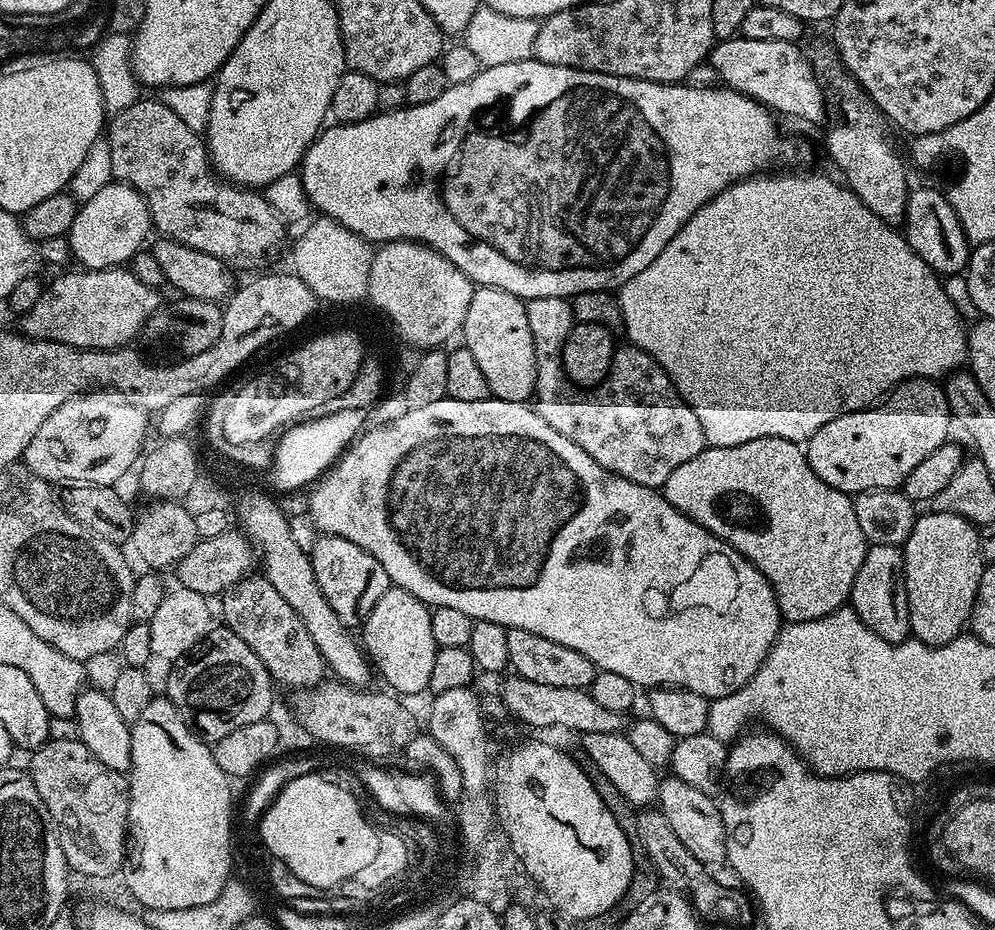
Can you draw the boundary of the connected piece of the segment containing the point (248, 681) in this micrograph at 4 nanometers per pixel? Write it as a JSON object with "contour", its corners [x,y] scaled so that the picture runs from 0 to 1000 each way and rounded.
{"contour":[[[222,673],[223,675],[216,674],[212,676],[207,685],[204,687],[203,691],[200,694],[199,702],[202,701],[197,708],[196,705],[190,706],[189,709],[180,711],[176,713],[172,718],[174,718],[169,727],[169,731],[167,733],[166,745],[170,753],[173,754],[173,757],[176,758],[178,762],[181,763],[181,767],[189,776],[192,778],[192,782],[198,787],[198,790],[201,791],[202,795],[209,797],[210,799],[217,799],[227,791],[227,789],[231,789],[233,785],[237,785],[242,781],[250,780],[253,776],[263,775],[268,773],[272,769],[272,761],[275,755],[275,744],[273,740],[275,740],[275,732],[271,728],[270,723],[268,723],[267,717],[264,712],[261,710],[259,704],[243,688],[243,686],[239,685],[236,682],[233,675]]]}

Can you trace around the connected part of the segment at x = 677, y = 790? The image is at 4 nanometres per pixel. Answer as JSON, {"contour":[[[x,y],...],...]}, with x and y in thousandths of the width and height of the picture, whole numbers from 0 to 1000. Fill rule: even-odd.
{"contour":[[[676,832],[669,833],[661,843],[661,869],[666,873],[669,884],[673,884],[677,897],[702,923],[709,934],[716,935],[719,929],[727,930],[732,924],[730,918],[730,888],[726,884],[724,865],[718,857],[708,854],[698,845],[693,845],[685,837]]]}

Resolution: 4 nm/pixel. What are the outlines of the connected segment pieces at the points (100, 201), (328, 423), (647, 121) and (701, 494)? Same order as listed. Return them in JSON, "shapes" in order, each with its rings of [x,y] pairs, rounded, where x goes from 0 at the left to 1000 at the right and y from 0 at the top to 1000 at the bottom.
{"shapes":[[[[114,196],[103,200],[94,213],[83,216],[77,223],[76,239],[70,260],[115,260],[121,263],[121,275],[131,277],[148,256],[149,249],[145,246],[145,241],[153,241],[153,231],[145,211],[138,202],[124,196]]],[[[366,440],[341,441],[334,446],[321,446],[290,459],[275,480],[275,494],[267,510],[272,523],[283,529],[293,529],[315,522],[363,468],[369,457],[368,448],[370,443]]],[[[534,62],[532,65],[519,66],[483,74],[480,83],[474,84],[472,88],[451,91],[447,94],[447,96],[448,97],[442,100],[437,106],[434,105],[416,114],[400,116],[390,120],[378,120],[366,129],[361,129],[359,132],[341,132],[327,137],[316,149],[303,172],[302,190],[308,212],[319,227],[320,225],[322,226],[320,227],[321,229],[343,240],[346,244],[367,256],[367,258],[374,262],[385,262],[398,258],[416,258],[423,260],[434,266],[452,280],[452,282],[473,300],[477,306],[509,312],[511,315],[515,315],[526,323],[543,319],[576,320],[581,315],[587,315],[589,313],[614,313],[625,309],[626,305],[633,303],[633,299],[641,295],[642,291],[651,287],[652,284],[661,276],[663,271],[665,271],[666,267],[670,265],[670,260],[677,256],[681,247],[685,247],[685,243],[689,243],[689,239],[694,232],[706,222],[710,222],[710,217],[714,217],[726,204],[730,204],[735,198],[740,197],[741,194],[759,190],[769,183],[779,182],[781,180],[779,176],[800,175],[802,176],[800,178],[807,177],[804,175],[812,168],[812,159],[806,152],[788,151],[787,144],[784,143],[783,135],[780,134],[781,126],[777,124],[773,117],[769,116],[767,112],[754,106],[752,103],[747,103],[744,99],[739,99],[737,95],[729,95],[727,92],[701,92],[695,88],[684,88],[682,90],[655,89],[653,87],[601,80],[600,77],[581,75],[579,73],[553,71],[553,69],[549,69],[549,67]]],[[[758,471],[757,474],[746,475],[745,478],[730,480],[729,482],[709,481],[699,491],[693,492],[685,501],[681,501],[666,520],[665,530],[668,539],[675,545],[679,545],[685,554],[691,555],[697,561],[716,571],[722,578],[729,581],[742,596],[746,596],[768,620],[774,626],[774,630],[780,640],[780,646],[784,653],[784,661],[791,670],[802,668],[817,668],[818,665],[829,663],[838,656],[849,653],[853,648],[858,630],[859,618],[862,617],[866,602],[871,596],[873,583],[866,574],[866,566],[862,566],[862,556],[858,554],[856,533],[832,523],[830,518],[818,510],[814,501],[809,483],[803,476],[791,474],[790,471]]]]}

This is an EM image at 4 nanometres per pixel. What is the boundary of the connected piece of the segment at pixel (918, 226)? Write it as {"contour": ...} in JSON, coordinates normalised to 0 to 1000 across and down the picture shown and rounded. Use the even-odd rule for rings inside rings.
{"contour":[[[918,201],[913,211],[910,232],[907,238],[907,253],[913,263],[946,298],[966,295],[973,287],[975,259],[967,247],[967,239],[955,222],[952,210],[941,202]]]}

